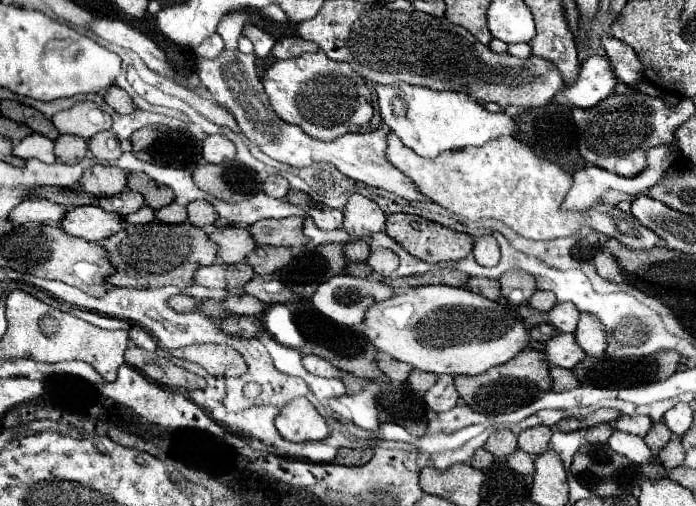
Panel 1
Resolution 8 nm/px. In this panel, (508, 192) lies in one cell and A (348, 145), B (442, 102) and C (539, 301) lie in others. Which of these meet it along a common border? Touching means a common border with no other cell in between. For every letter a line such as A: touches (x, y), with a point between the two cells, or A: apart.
A: touches (400, 170)
B: touches (443, 151)
C: apart

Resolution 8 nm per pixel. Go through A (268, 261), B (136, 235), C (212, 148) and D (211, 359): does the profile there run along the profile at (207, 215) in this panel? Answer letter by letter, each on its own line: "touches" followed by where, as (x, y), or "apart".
A: apart
B: touches (194, 224)
C: apart
D: apart

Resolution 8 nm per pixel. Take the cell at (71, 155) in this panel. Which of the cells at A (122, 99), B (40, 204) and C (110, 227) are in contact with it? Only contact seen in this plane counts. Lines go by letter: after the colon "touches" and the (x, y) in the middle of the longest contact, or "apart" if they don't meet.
A: apart
B: apart
C: apart

